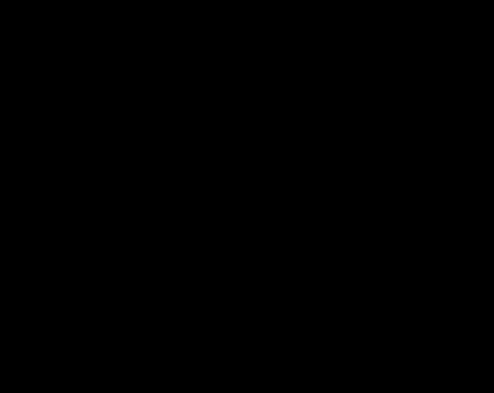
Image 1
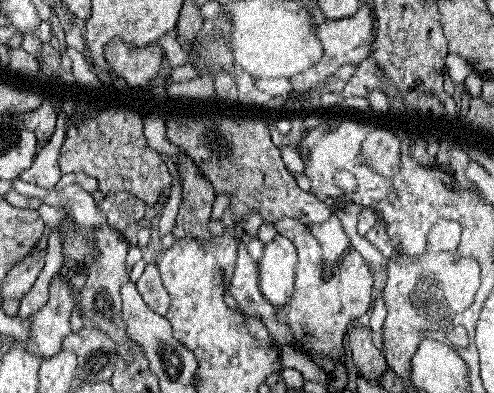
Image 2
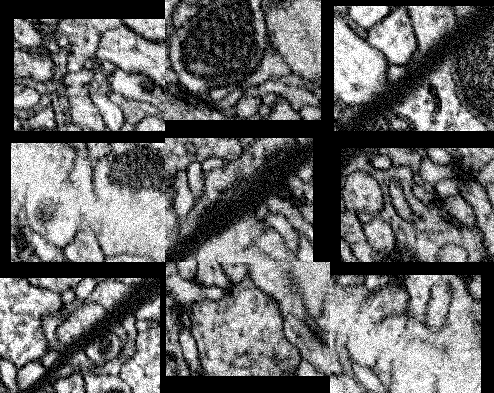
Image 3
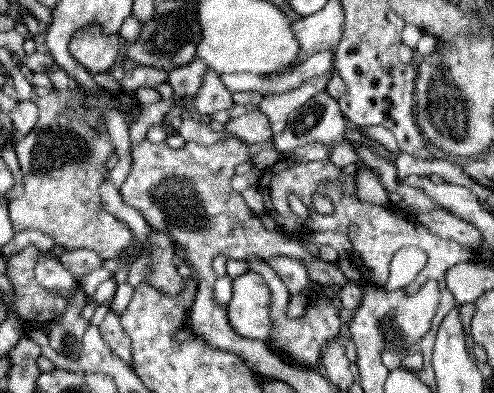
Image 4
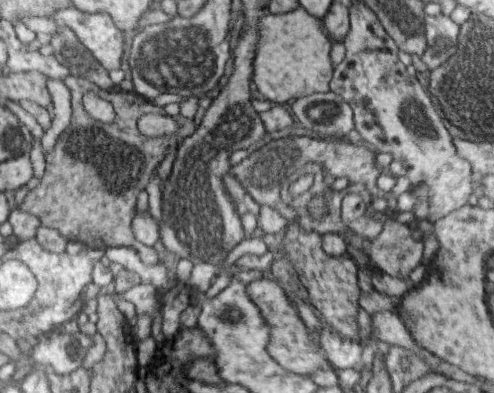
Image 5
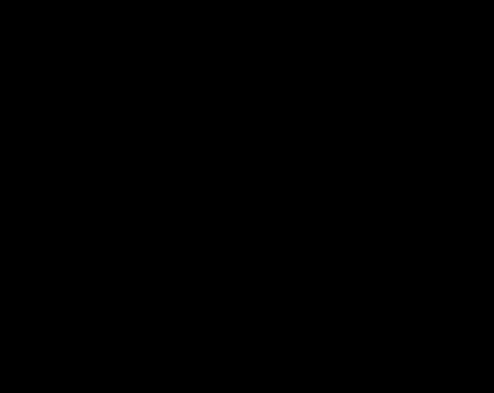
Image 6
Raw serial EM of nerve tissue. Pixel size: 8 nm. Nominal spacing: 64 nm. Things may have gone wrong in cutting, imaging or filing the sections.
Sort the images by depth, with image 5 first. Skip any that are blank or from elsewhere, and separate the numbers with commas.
5, 3, 4, 2

